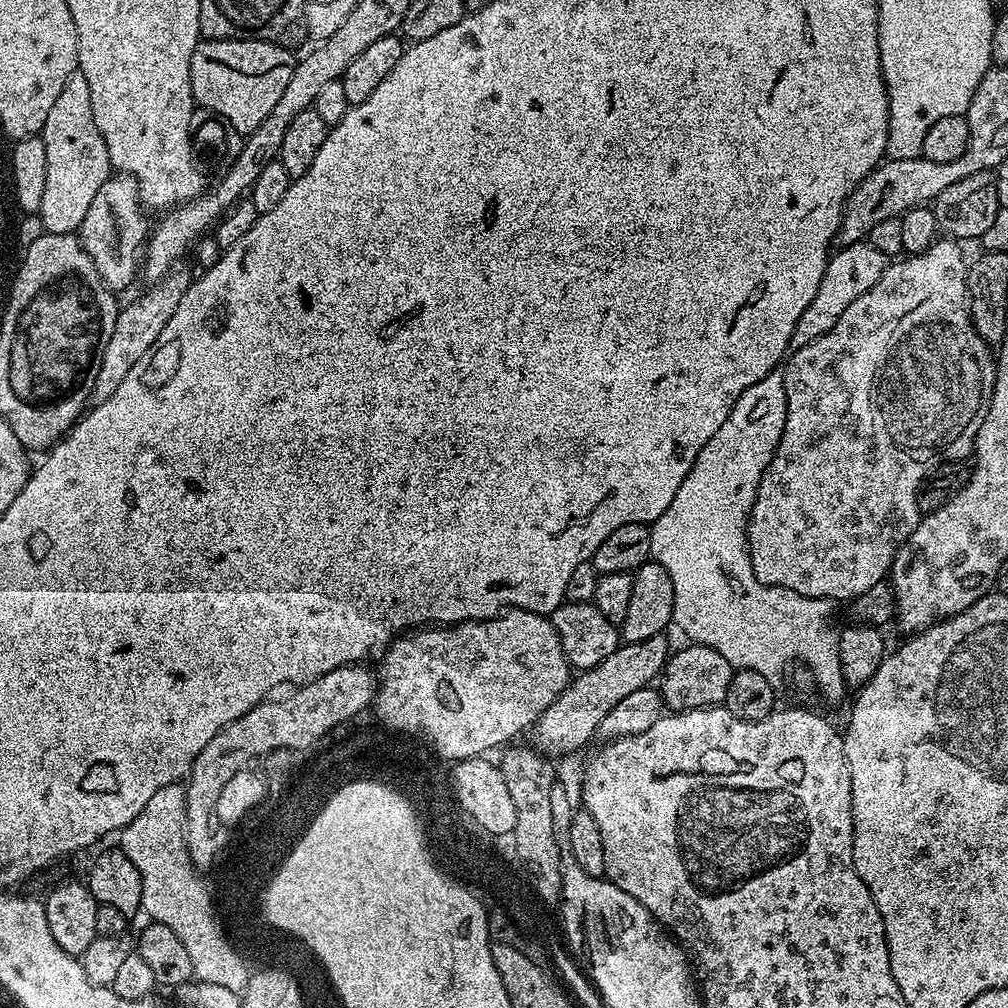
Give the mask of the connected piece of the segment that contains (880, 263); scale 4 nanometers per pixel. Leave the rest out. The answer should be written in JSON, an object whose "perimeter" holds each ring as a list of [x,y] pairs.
{"perimeter":[[[868,242],[850,244],[839,250],[840,253],[837,251],[829,259],[826,270],[822,274],[822,282],[818,282],[818,294],[814,294],[810,306],[806,306],[806,310],[802,310],[802,318],[798,318],[798,326],[794,326],[793,345],[799,346],[814,342],[819,336],[832,329],[834,322],[838,322],[838,318],[842,318],[846,306],[850,306],[850,302],[854,302],[854,298],[866,294],[866,290],[870,290],[870,286],[874,286],[874,282],[878,282],[878,278],[882,278],[885,268],[890,263],[889,257],[883,256]]]}

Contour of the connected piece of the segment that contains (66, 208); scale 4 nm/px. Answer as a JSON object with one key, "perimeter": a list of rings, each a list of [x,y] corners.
{"perimeter":[[[79,70],[70,78],[66,78],[66,86],[62,86],[62,94],[58,94],[44,123],[42,139],[46,146],[46,186],[42,189],[42,206],[38,215],[42,218],[45,232],[75,233],[80,227],[82,218],[86,218],[86,210],[90,210],[91,204],[94,203],[94,197],[98,195],[102,182],[106,182],[114,172],[110,154],[106,150],[106,142],[102,134],[98,134],[98,126],[94,126],[94,110],[90,106],[90,86],[86,86],[86,78]]]}

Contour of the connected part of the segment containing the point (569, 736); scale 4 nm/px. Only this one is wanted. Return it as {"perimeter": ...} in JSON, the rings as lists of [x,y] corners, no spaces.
{"perimeter":[[[658,634],[643,642],[623,643],[619,648],[616,648],[614,654],[604,658],[598,666],[583,669],[578,675],[575,675],[564,688],[562,694],[536,720],[532,734],[534,734],[535,742],[533,741],[533,743],[538,752],[550,758],[557,758],[556,756],[564,756],[580,749],[592,736],[594,738],[600,729],[602,718],[618,702],[622,702],[622,699],[626,698],[631,691],[651,685],[659,677],[670,655],[670,647],[668,648],[665,638],[665,635]]]}

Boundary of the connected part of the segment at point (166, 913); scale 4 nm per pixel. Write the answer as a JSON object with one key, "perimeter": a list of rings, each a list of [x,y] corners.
{"perimeter":[[[172,832],[172,840],[174,844],[168,844],[170,852],[168,852],[168,864],[158,864],[158,872],[144,872],[142,878],[142,902],[140,903],[141,911],[148,914],[151,921],[156,922],[162,920],[166,922],[186,944],[186,954],[190,958],[192,964],[193,977],[199,982],[210,985],[225,986],[227,988],[240,988],[244,984],[244,966],[238,960],[238,956],[230,950],[230,946],[226,944],[218,924],[216,924],[214,910],[212,904],[208,904],[206,894],[202,892],[200,882],[194,878],[192,870],[188,867],[188,860],[184,852],[180,852],[180,842],[178,842],[178,834]]]}

